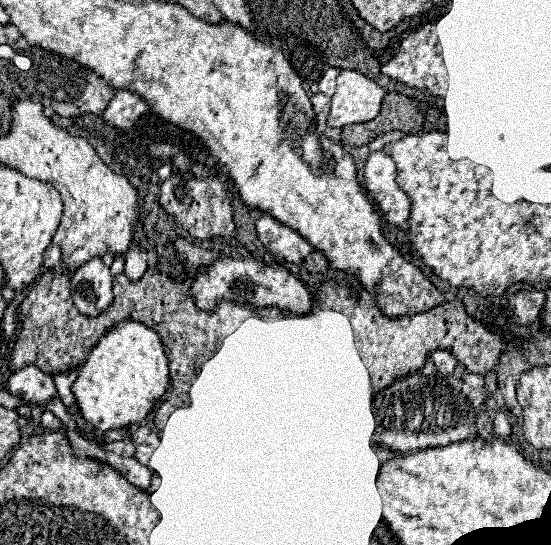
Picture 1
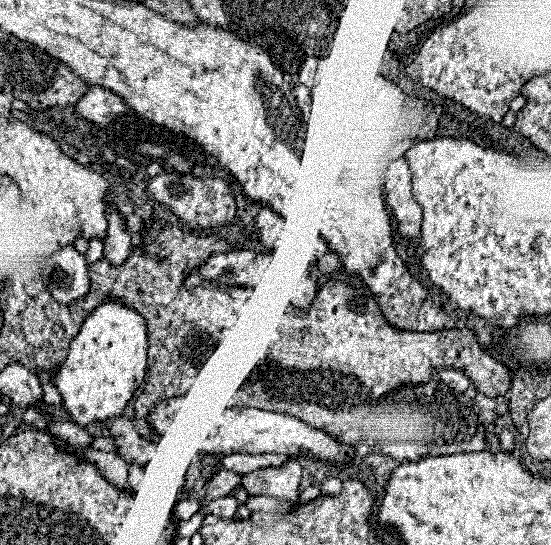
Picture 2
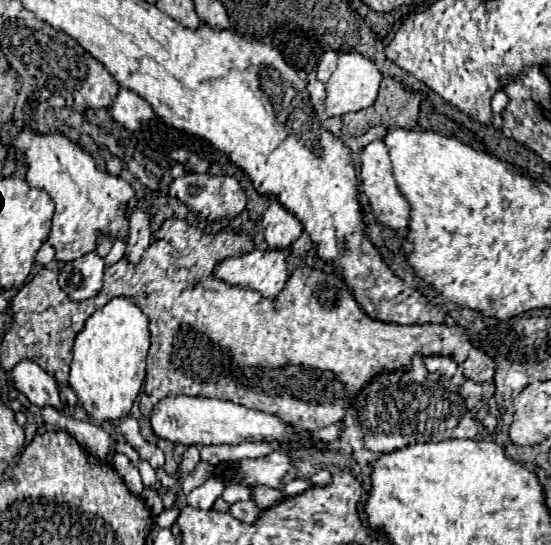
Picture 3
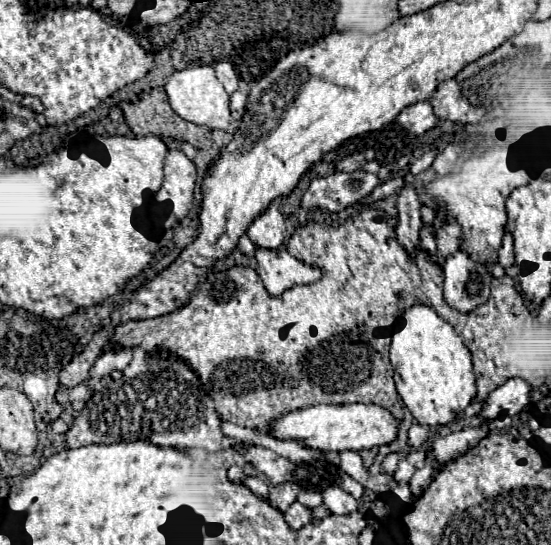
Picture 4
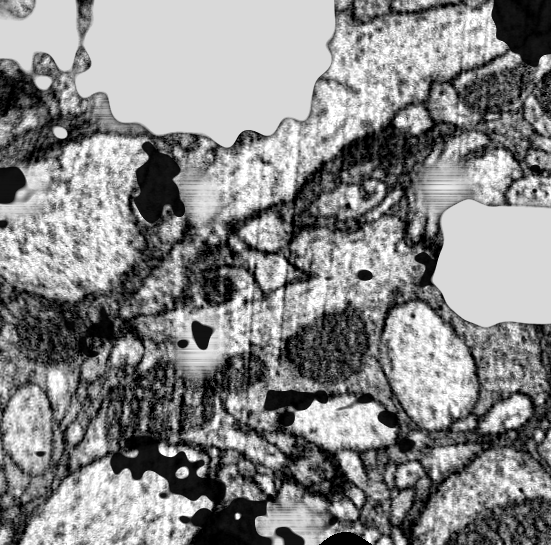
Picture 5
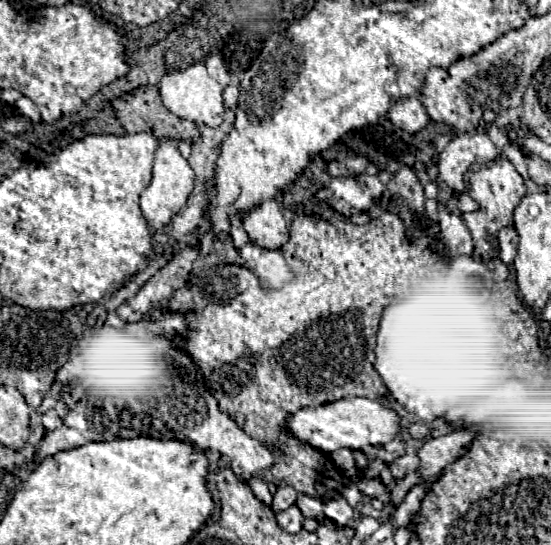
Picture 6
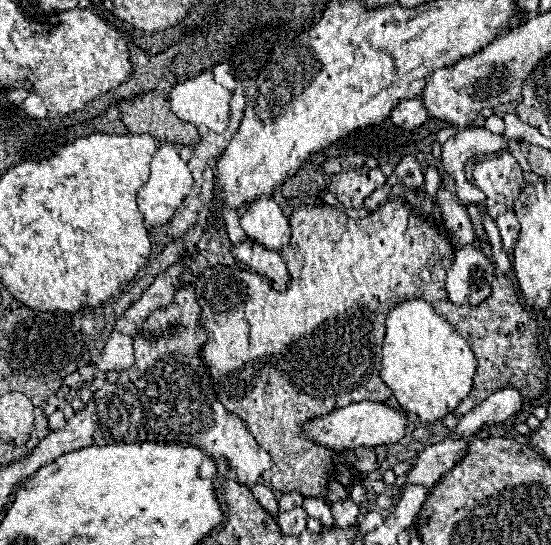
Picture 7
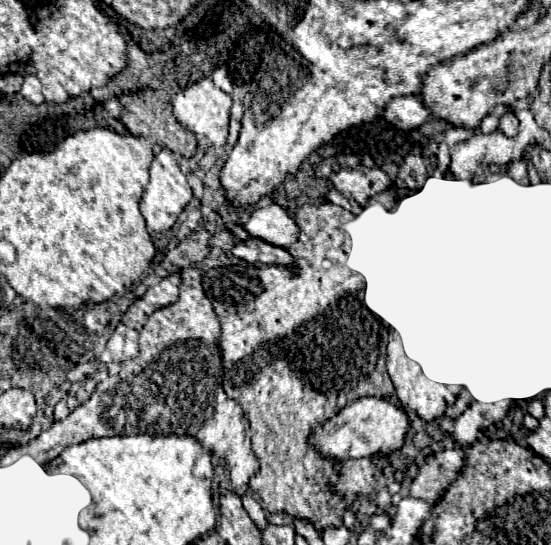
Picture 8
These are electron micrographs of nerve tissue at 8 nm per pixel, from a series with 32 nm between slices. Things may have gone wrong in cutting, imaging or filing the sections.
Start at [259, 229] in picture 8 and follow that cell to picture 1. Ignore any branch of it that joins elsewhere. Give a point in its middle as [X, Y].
[283, 244]

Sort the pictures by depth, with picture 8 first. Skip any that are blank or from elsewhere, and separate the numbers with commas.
8, 7, 6, 5, 4, 3, 2, 1

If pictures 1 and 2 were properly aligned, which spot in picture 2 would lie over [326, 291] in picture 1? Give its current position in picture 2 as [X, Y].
[331, 294]

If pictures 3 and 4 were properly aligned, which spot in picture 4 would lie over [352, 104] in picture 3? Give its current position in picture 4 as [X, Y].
[199, 116]

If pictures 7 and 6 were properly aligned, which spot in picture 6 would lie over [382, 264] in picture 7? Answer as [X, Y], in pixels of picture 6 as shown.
[378, 266]

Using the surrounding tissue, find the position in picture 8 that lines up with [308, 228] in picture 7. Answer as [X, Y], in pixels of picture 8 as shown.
[316, 226]

